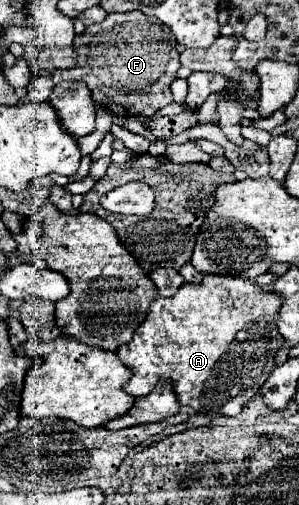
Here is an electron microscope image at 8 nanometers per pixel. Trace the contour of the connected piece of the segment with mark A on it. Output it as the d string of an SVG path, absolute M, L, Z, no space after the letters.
M204 274L200 284L184 282L176 296L156 298L150 304L150 312L144 322L134 330L128 344L116 350L120 360L132 368L134 376L124 386L124 390L136 398L146 396L154 390L160 380L172 380L174 390L182 406L190 406L196 412L208 416L236 416L240 408L262 388L262 384L272 374L274 356L282 344L282 336L276 328L278 308L282 306L282 296L276 292L264 292L258 284L224 274Z

